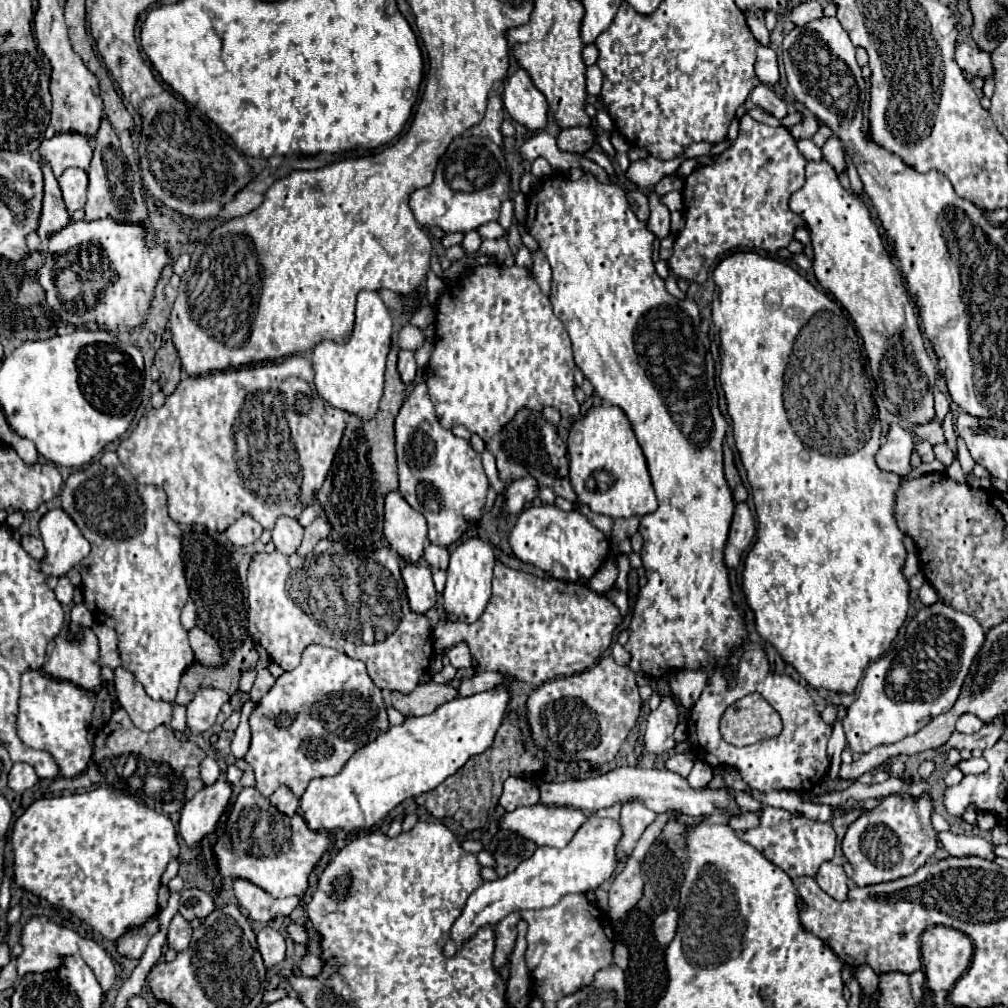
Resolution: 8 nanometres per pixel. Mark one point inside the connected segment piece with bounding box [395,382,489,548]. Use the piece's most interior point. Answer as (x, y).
(440, 475)

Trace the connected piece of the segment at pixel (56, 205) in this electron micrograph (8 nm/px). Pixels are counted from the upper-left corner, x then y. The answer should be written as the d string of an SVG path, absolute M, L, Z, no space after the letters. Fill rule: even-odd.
M41 158L41 168L43 168L45 188L43 188L43 208L41 208L41 216L39 216L37 234L41 238L49 238L49 234L53 234L53 230L61 230L61 226L65 226L65 222L69 222L69 214L65 210L57 178L53 176L49 162L43 158Z

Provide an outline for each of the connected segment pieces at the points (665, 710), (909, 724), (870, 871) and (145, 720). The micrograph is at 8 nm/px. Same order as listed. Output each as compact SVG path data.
M665 696L661 698L659 708L649 714L643 748L657 756L669 752L675 746L673 740L675 726L677 726L677 704L671 696Z
M935 602L931 606L921 608L917 616L909 622L905 636L897 640L897 644L893 646L893 650L871 662L869 668L865 670L861 678L859 698L847 708L847 716L843 718L843 728L849 748L857 754L865 754L875 746L899 742L905 736L911 736L917 730L921 730L925 722L929 722L929 718L943 714L945 710L951 710L983 640L985 640L985 630L971 614L959 612L943 602Z
M923 794L919 798L887 796L883 802L859 816L843 838L843 854L853 864L853 882L857 886L879 884L913 874L923 866L937 850L937 832L931 824L931 798Z
M125 668L115 670L115 690L119 704L127 710L131 722L139 730L149 732L161 724L171 722L173 714L171 703L151 700L129 670Z

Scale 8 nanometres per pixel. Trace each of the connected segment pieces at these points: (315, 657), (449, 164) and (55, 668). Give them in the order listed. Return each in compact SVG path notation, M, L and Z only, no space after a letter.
M311 644L305 648L303 652L303 658L301 658L301 664L291 670L291 672L283 672L277 682L273 684L273 688L261 698L261 702L255 706L253 714L251 714L251 746L249 746L249 752L245 754L245 762L253 768L255 772L255 780L257 780L257 790L263 794L263 796L271 796L281 784L287 786L297 798L303 796L307 784L313 780L313 778L321 778L321 776L335 776L341 772L341 768L345 766L345 762L359 750L363 748L365 744L369 744L371 740L375 740L379 734L387 732L389 730L389 718L387 718L387 704L383 700L383 692L373 684L373 680L369 678L367 670L365 670L365 664L361 660L355 660L355 658L349 658L347 654L339 652L339 650L333 650L333 648L327 648L327 646L319 646L319 644Z
M457 136L441 156L429 186L409 196L409 206L421 226L439 226L445 232L471 232L499 218L499 206L507 196L505 156L501 148L483 136Z
M67 622L61 632L49 642L47 646L47 656L43 670L55 678L55 680L67 680L87 692L97 692L103 686L101 680L101 658L99 658L99 644L97 636L91 628L83 628L75 622Z

